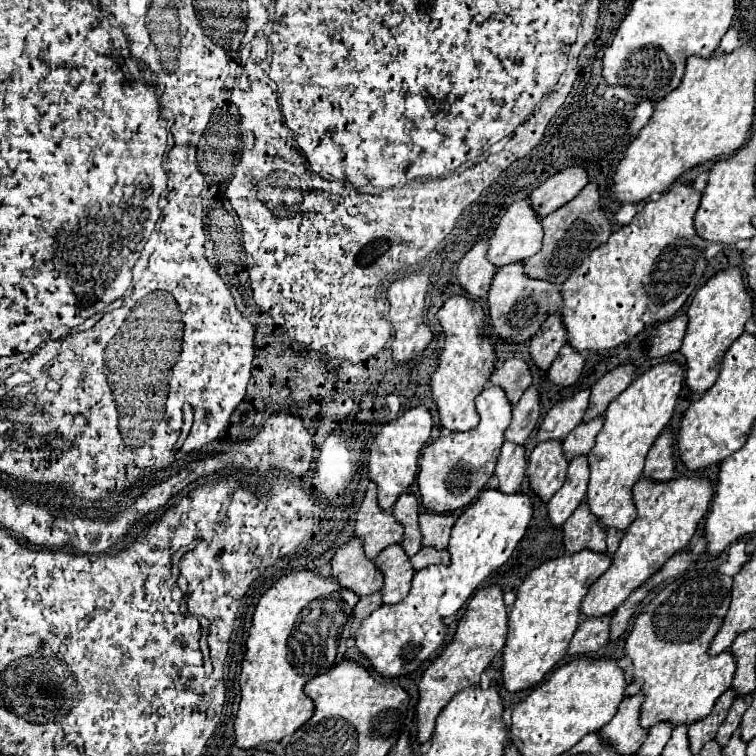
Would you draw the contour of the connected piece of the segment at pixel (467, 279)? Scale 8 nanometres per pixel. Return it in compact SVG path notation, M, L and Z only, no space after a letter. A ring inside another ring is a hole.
M479 240L459 262L457 282L473 298L485 298L495 276L495 266L485 256L487 240Z

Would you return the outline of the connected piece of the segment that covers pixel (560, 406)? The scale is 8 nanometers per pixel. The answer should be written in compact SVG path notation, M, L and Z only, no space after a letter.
M581 390L575 396L557 402L539 424L537 440L539 442L563 440L575 426L581 424L583 414L587 410L587 402L589 402L589 390Z

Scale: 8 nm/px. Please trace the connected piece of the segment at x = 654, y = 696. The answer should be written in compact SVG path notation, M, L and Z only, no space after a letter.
M689 570L689 572L685 572L683 576L675 578L671 584L667 584L667 586L641 610L641 614L635 618L635 624L633 624L633 628L631 628L631 632L629 632L629 636L627 636L627 640L625 640L623 652L625 652L625 656L629 656L631 662L633 662L633 682L643 680L643 684L641 684L641 694L643 694L645 700L643 700L643 704L641 704L641 716L639 716L641 728L651 728L651 726L655 726L655 724L659 724L659 722L671 722L673 726L679 726L679 724L693 724L695 720L705 718L705 716L711 712L711 708L713 708L713 704L717 702L717 698L731 686L731 680L733 680L733 674L735 674L735 658L731 658L729 652L723 652L723 654L719 654L719 656L709 656L709 654L707 654L709 644L711 644L713 636L717 634L717 630L719 630L719 626L721 626L725 614L727 614L727 608L729 608L729 602L731 602L731 586L733 586L733 578L729 578L729 576L721 574L721 572Z

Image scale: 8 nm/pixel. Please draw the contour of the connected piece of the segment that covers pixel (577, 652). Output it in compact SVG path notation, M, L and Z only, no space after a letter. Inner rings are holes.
M611 614L603 618L585 618L583 622L579 622L577 632L571 638L567 656L589 656L603 648L609 640L609 622Z

